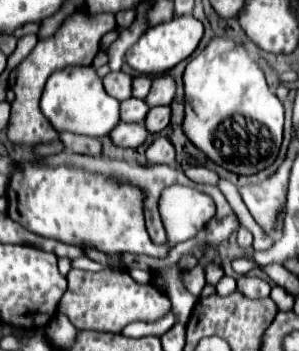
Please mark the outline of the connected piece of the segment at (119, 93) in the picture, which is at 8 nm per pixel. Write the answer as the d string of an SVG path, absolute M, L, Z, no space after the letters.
M123 71L109 73L103 79L103 85L105 85L105 91L119 101L125 101L131 97L131 75L127 75Z

